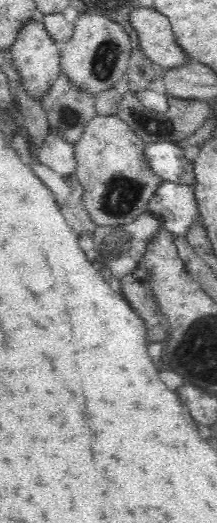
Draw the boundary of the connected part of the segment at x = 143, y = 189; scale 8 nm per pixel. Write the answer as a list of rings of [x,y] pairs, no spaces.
[[[96,115],[86,125],[80,140],[73,146],[77,162],[75,176],[83,188],[82,204],[98,226],[121,227],[132,224],[138,216],[148,213],[148,202],[163,181],[146,162],[144,140],[120,117]]]

